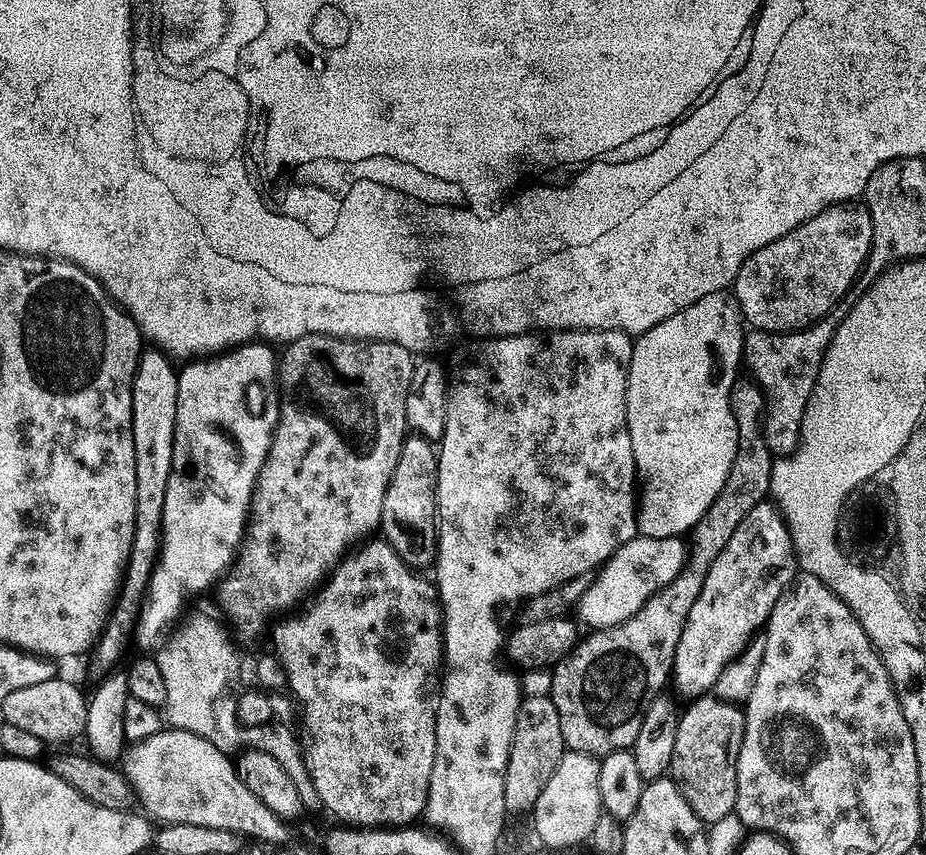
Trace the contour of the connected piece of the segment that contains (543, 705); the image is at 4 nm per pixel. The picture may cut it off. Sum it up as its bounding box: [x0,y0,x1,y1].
[504,695,565,817]

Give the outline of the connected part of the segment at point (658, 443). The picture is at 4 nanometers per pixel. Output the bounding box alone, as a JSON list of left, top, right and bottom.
[626,291,746,538]

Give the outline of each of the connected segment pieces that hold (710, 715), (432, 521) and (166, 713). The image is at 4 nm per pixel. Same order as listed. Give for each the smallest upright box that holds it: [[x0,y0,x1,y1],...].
[[670,694,744,825],[381,434,439,570],[155,612,239,756]]

